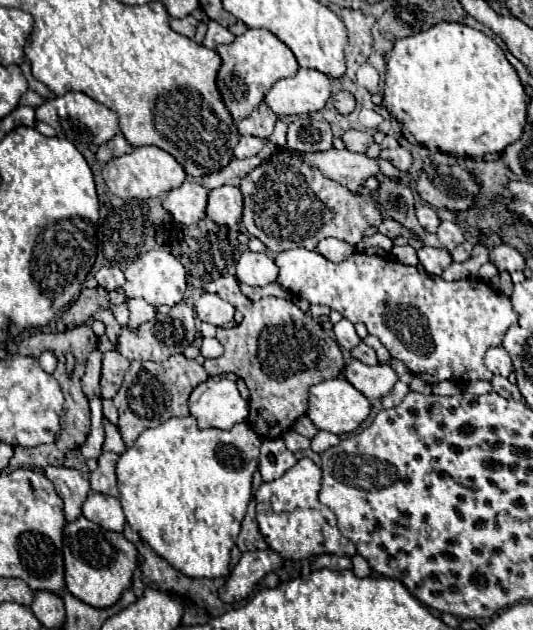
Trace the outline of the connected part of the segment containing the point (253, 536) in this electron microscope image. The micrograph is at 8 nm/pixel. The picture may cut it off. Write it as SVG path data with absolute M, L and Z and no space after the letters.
M252 499L250 505L248 505L248 513L242 521L242 531L240 531L240 537L236 541L236 547L246 553L246 551L258 551L258 549L268 549L264 537L260 535L258 531L258 523L256 523L256 501Z

